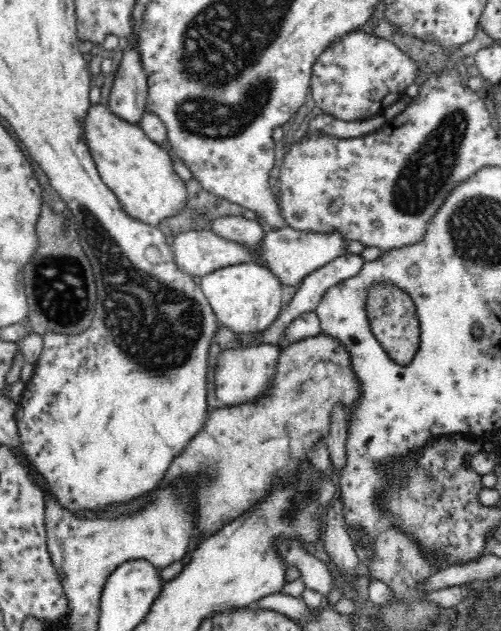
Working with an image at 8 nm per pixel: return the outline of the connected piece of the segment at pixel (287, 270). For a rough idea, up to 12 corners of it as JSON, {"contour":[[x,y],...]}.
{"contour":[[267,230],[261,258],[292,286],[344,255],[340,233]]}

